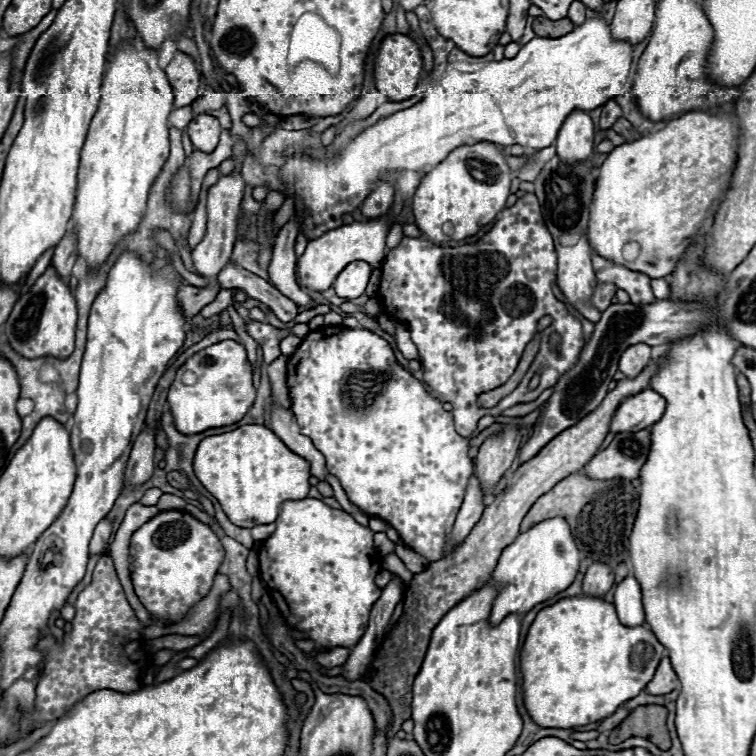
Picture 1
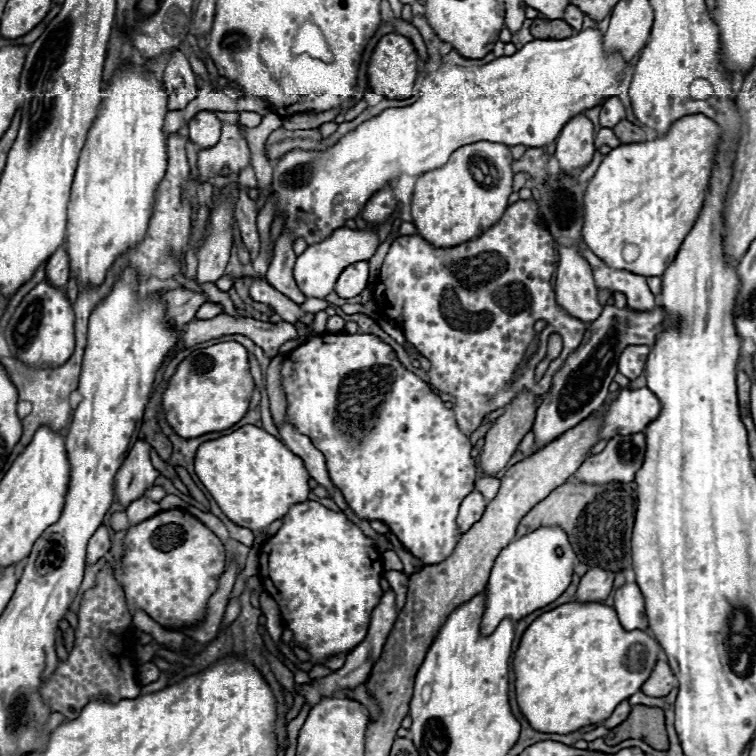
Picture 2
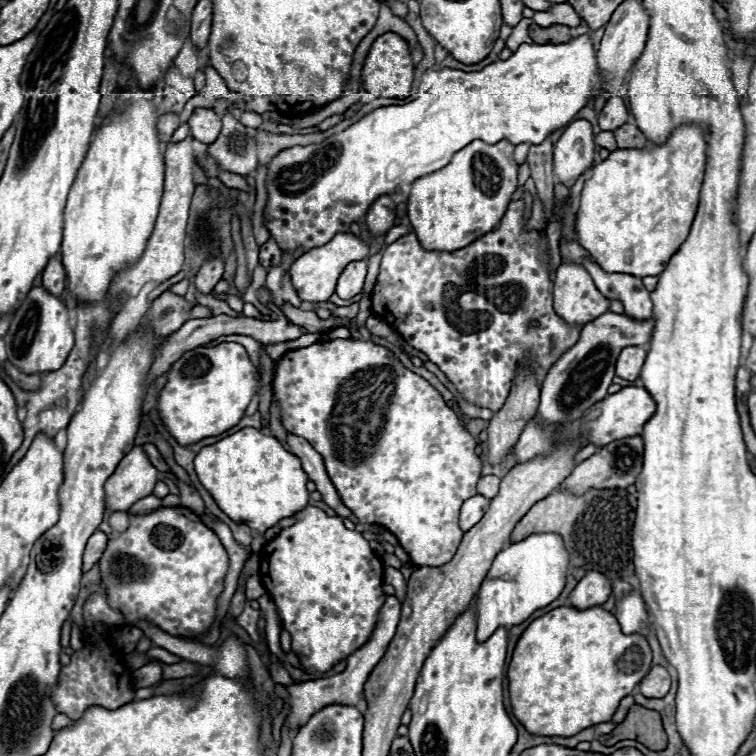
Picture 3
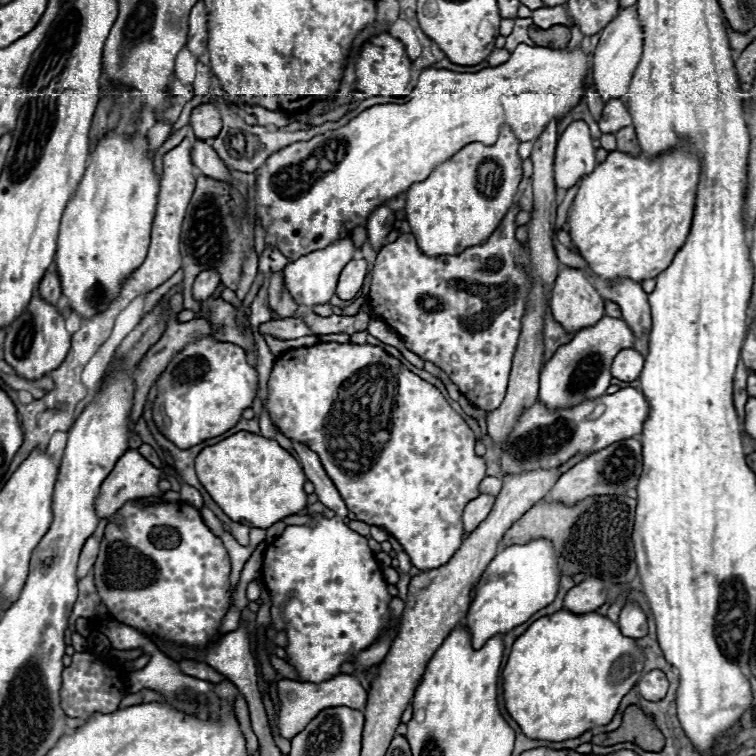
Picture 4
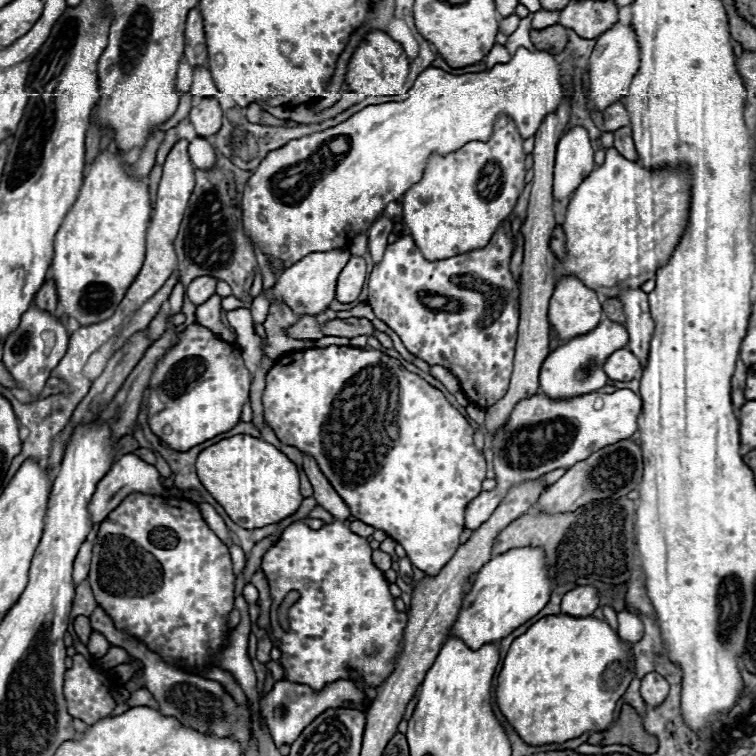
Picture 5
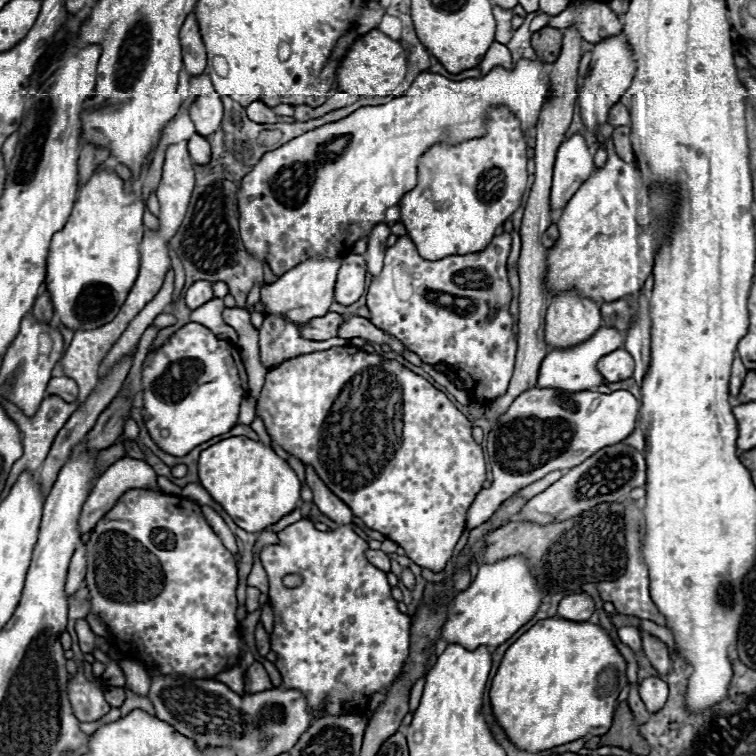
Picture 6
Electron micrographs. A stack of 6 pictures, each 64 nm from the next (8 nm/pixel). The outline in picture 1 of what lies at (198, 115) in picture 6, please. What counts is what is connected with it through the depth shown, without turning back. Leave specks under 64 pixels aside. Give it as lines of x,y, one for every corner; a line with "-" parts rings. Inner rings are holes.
200,114
188,124
188,134
196,150
200,152
212,152
218,146
220,138
220,124
210,114

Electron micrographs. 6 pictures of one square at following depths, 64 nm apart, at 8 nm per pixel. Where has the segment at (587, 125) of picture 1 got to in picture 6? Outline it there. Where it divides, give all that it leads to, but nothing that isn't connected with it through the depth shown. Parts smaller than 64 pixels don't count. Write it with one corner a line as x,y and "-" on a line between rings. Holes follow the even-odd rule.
582,134
566,138
556,154
550,206
562,208
594,172
594,160

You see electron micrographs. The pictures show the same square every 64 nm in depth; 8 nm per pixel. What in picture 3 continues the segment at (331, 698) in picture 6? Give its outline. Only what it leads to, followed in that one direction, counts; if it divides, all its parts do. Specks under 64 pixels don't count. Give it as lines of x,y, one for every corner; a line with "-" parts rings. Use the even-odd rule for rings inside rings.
306,506
298,510
294,518
296,522
292,526
282,528
282,532
262,548
260,580
278,608
282,628
292,634
292,650
302,654
302,666
306,666
308,674
322,674
338,660
348,658
352,650
358,650
370,638
376,614
386,598
382,590
384,566
372,552
368,540
360,532
348,530
340,516
328,516
316,506

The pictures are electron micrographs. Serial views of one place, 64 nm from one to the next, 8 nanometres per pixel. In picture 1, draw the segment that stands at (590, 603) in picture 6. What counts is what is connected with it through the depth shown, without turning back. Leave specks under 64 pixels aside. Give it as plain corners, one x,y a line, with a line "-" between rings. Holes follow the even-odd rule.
594,562
584,574
584,596
604,596
614,584
614,570
604,562

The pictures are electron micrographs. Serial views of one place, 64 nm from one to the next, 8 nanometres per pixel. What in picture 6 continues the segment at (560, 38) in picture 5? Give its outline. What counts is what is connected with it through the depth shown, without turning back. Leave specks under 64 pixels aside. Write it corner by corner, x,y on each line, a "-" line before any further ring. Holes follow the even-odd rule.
546,26
532,34
532,48
536,50
536,56
544,62
554,62
560,56
562,38
562,30

